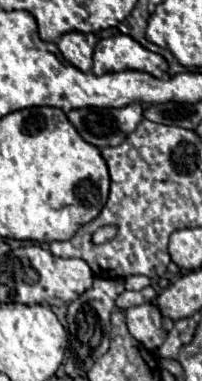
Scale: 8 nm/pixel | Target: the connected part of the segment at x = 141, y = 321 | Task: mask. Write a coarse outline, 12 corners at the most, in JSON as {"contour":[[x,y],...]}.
{"contour":[[154,303],[128,309],[126,323],[148,351],[168,335]]}

